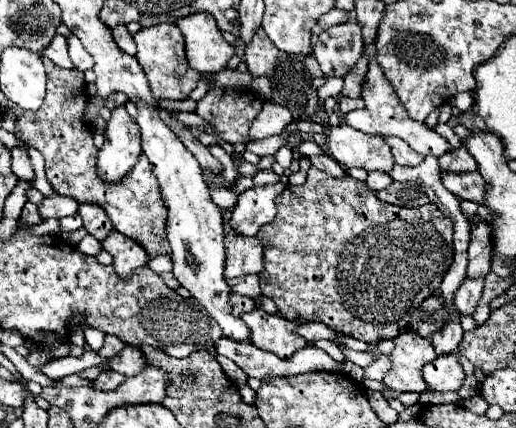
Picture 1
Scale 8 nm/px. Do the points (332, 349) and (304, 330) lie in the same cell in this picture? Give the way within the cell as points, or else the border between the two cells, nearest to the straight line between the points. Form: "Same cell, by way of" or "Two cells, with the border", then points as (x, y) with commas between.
Two cells, with the border (315, 343), (319, 340), (329, 340), (335, 342), (338, 345)

